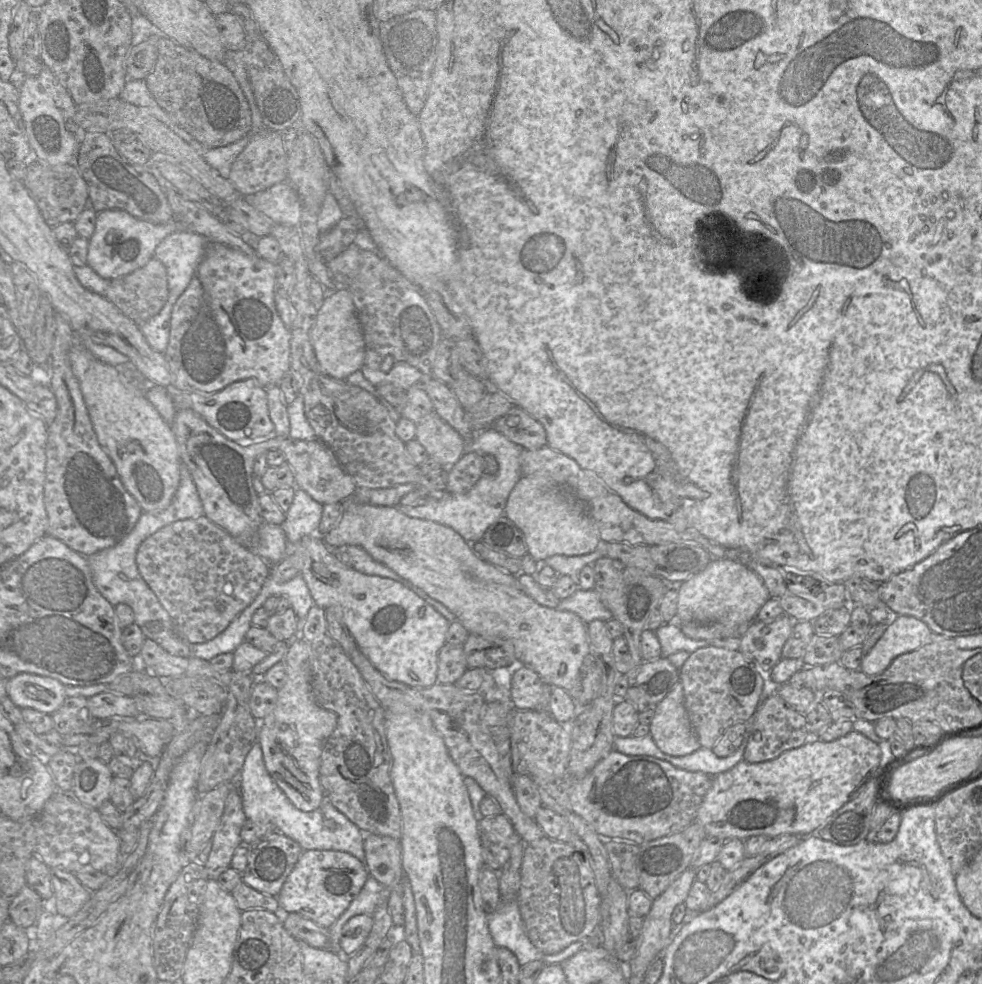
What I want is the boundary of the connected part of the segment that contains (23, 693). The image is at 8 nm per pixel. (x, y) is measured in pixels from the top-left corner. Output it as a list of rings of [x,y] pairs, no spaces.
[[[20,673],[7,681],[7,696],[19,708],[32,708],[51,715],[66,698],[66,687],[58,680],[31,673]]]

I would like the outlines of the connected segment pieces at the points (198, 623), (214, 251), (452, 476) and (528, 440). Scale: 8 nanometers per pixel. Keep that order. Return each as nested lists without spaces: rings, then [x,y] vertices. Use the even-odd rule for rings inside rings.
[[[205,516],[199,517],[197,519],[184,519],[173,522],[146,538],[137,550],[136,564],[145,582],[155,593],[161,605],[171,616],[178,632],[186,639],[187,642],[191,644],[207,642],[223,632],[227,626],[254,601],[254,599],[259,594],[264,582],[271,573],[271,566],[264,559],[254,554],[243,543],[234,539],[224,529],[216,525]]]
[[[209,242],[185,291],[175,302],[168,346],[164,352],[173,385],[182,391],[212,394],[233,382],[256,379],[261,386],[279,385],[291,369],[291,330],[283,323],[275,304],[278,263],[250,257],[227,245]]]
[[[465,451],[448,471],[447,491],[451,494],[465,494],[483,475],[483,456],[477,452]]]
[[[513,406],[498,418],[493,428],[524,449],[537,449],[547,445],[542,424],[518,406]]]

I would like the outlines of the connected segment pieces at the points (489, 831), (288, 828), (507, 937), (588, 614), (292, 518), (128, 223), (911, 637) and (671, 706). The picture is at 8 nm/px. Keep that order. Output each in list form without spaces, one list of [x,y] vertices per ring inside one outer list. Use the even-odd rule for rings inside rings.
[[[503,813],[483,817],[478,826],[484,865],[498,872],[510,859],[513,846],[521,839]]]
[[[258,742],[253,745],[247,754],[241,772],[239,773],[239,790],[242,798],[243,811],[247,820],[272,823],[275,826],[276,831],[296,841],[303,851],[329,850],[347,852],[365,864],[365,833],[352,823],[343,813],[337,810],[326,795],[320,807],[314,811],[303,812],[297,809],[268,773],[263,759],[262,748]]]
[[[516,899],[501,901],[496,911],[487,915],[487,920],[495,946],[510,950],[520,966],[536,960],[546,965],[561,964],[587,945],[587,941],[577,941],[559,953],[544,954],[530,941]]]
[[[578,589],[570,597],[560,600],[555,608],[560,611],[570,611],[578,615],[585,624],[593,620],[607,622],[613,615],[602,603],[598,593],[592,590]]]
[[[296,489],[290,509],[285,515],[283,528],[289,545],[304,536],[317,534],[323,512],[323,504],[315,501],[302,489]]]
[[[104,210],[97,214],[95,230],[89,239],[87,265],[99,276],[113,280],[146,265],[158,244],[168,235],[187,231],[187,226],[172,220],[165,224],[152,224],[131,216],[124,210]]]
[[[898,616],[887,625],[877,643],[864,654],[860,670],[867,675],[881,674],[897,656],[923,646],[931,633],[923,621],[913,616]]]
[[[680,680],[654,706],[654,716],[649,727],[649,734],[665,754],[681,757],[701,747],[684,706],[683,686]]]

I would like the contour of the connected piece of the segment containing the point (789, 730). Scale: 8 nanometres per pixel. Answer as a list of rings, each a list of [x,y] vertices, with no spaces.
[[[774,693],[763,700],[753,714],[753,723],[744,751],[744,760],[749,763],[772,760],[785,751],[804,745],[809,739],[805,715],[787,707],[782,698]]]

